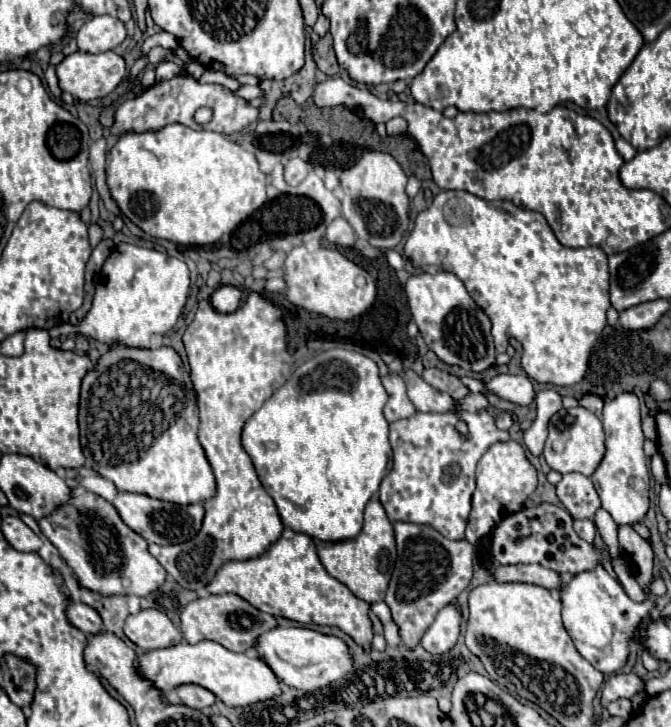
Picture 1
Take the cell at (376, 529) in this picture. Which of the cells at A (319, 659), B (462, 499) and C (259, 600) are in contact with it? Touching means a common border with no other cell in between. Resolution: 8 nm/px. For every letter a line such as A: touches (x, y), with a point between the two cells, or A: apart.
A: apart
B: touches (384, 510)
C: touches (335, 577)

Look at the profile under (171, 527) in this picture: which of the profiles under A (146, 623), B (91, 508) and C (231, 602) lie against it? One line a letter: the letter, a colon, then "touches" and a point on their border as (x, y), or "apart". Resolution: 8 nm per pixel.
A: apart
B: touches (128, 525)
C: apart

